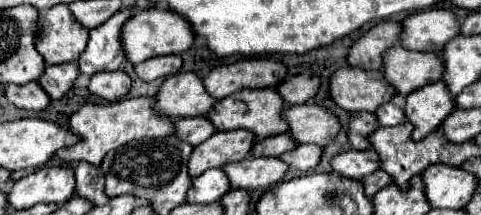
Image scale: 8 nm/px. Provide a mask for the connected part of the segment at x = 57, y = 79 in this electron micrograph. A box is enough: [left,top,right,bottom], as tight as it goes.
[37,63,79,99]

